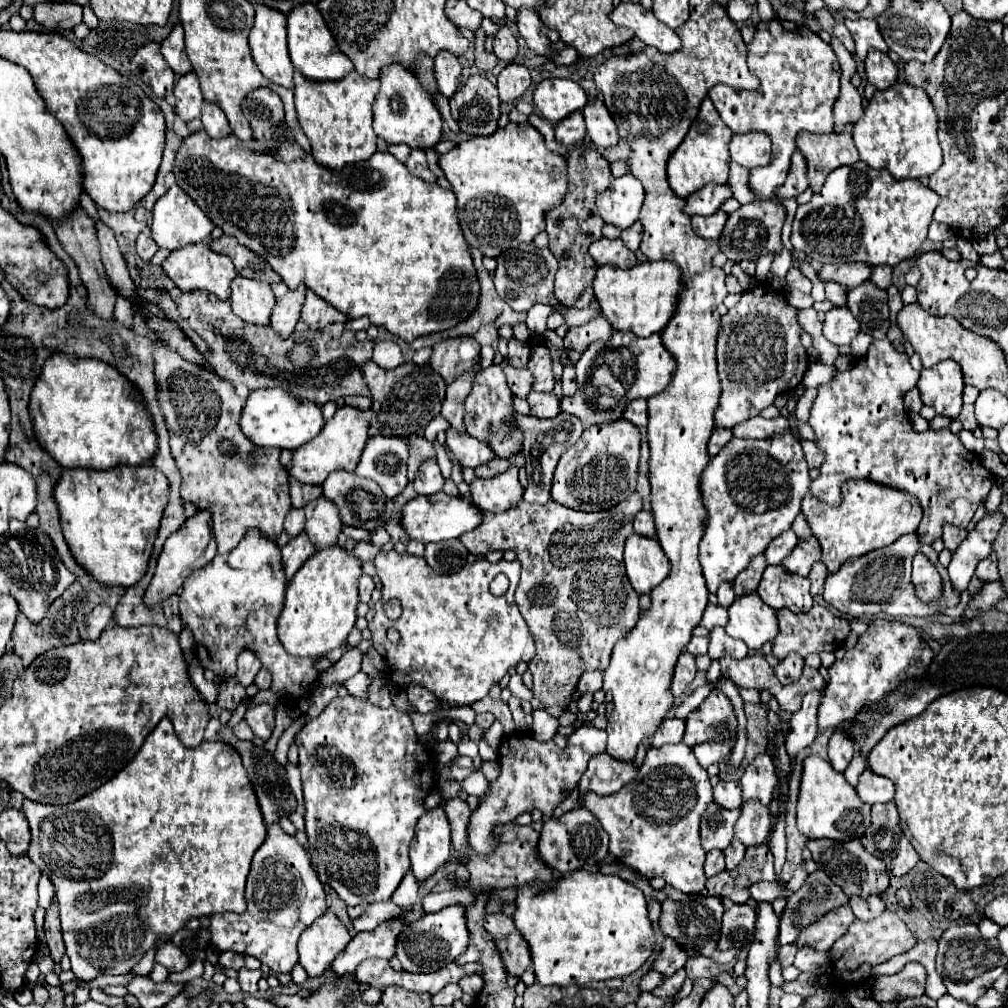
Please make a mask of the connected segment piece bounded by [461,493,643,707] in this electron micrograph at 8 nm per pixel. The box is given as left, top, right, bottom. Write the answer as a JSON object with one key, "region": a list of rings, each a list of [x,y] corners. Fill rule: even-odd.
{"region":[[[633,493],[621,505],[601,513],[581,513],[565,509],[553,501],[547,505],[519,501],[515,507],[503,513],[483,511],[483,521],[477,529],[461,535],[469,553],[479,551],[515,551],[521,563],[521,581],[515,591],[517,607],[529,627],[535,641],[535,657],[527,663],[533,673],[533,693],[545,705],[569,705],[569,697],[585,671],[607,669],[611,651],[619,639],[623,639],[639,621],[639,595],[629,585],[623,567],[623,545],[627,535],[633,533],[633,519],[643,509],[643,499]]]}

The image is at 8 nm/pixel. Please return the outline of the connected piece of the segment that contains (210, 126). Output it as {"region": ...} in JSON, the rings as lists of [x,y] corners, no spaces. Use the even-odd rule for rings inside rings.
{"region":[[[205,101],[203,103],[201,121],[203,121],[203,129],[213,139],[221,139],[221,137],[229,137],[231,135],[229,121],[225,121],[225,113],[221,113],[221,109],[217,109],[217,105],[209,105]]]}

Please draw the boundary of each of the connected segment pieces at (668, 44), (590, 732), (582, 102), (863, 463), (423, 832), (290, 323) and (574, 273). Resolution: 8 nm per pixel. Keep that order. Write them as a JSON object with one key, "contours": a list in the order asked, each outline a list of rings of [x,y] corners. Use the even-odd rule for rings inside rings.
{"contours":[[[[621,1],[611,11],[609,17],[617,25],[633,29],[635,35],[649,47],[657,47],[663,53],[673,53],[673,51],[681,49],[679,35],[671,27],[661,23],[651,11],[643,9],[639,3],[633,3],[633,1],[623,3]]],[[[585,725],[567,737],[567,745],[563,749],[559,749],[553,741],[537,741],[529,731],[515,731],[507,735],[499,745],[501,773],[497,779],[489,781],[489,793],[481,797],[477,809],[471,813],[471,823],[467,827],[469,845],[477,849],[477,853],[489,853],[489,849],[493,849],[493,829],[515,821],[515,817],[523,811],[539,809],[545,817],[551,817],[553,809],[577,787],[589,759],[605,751],[605,741],[605,729]]],[[[545,79],[533,95],[537,111],[551,123],[559,123],[587,105],[585,91],[569,79]]],[[[873,341],[867,355],[863,355],[849,371],[837,371],[837,379],[833,383],[821,385],[819,395],[813,403],[809,425],[817,435],[817,445],[825,451],[825,461],[821,465],[821,475],[811,483],[811,491],[817,499],[839,505],[841,485],[849,479],[869,479],[879,485],[909,493],[915,497],[923,509],[923,519],[917,529],[917,539],[921,543],[933,543],[941,537],[943,525],[951,523],[957,527],[967,527],[973,519],[977,507],[987,501],[991,487],[995,485],[995,477],[989,469],[985,469],[979,457],[967,451],[959,437],[949,429],[929,429],[925,433],[917,433],[911,427],[909,415],[903,407],[903,395],[915,387],[919,379],[919,371],[909,365],[909,357],[905,351],[897,351],[897,347],[889,341]]],[[[435,807],[421,815],[415,839],[411,843],[411,865],[419,881],[431,877],[445,865],[451,853],[451,829],[443,807]]],[[[277,283],[277,285],[273,285],[273,293],[277,297],[277,305],[271,313],[269,325],[275,333],[279,333],[283,339],[287,339],[293,333],[295,323],[299,321],[299,313],[301,313],[307,289],[305,289],[305,285],[299,285],[295,291],[291,291],[285,283]]],[[[585,143],[577,145],[569,155],[569,189],[561,207],[555,207],[547,213],[547,233],[549,233],[549,249],[559,261],[559,271],[555,277],[555,297],[563,305],[571,307],[591,307],[593,303],[593,277],[597,271],[597,263],[589,257],[587,247],[591,241],[601,239],[601,215],[595,209],[597,193],[605,191],[611,183],[609,163]]]]}

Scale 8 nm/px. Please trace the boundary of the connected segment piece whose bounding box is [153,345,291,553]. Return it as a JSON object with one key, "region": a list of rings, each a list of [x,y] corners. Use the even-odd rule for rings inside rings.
{"region":[[[155,345],[153,349],[153,359],[155,359],[155,379],[157,379],[157,401],[159,401],[159,407],[161,407],[161,413],[163,413],[163,419],[165,419],[165,425],[169,429],[169,445],[171,445],[171,455],[179,467],[179,473],[181,473],[181,497],[195,503],[199,509],[209,509],[211,511],[211,517],[213,517],[213,533],[215,533],[215,539],[217,539],[217,551],[219,553],[229,553],[233,547],[239,545],[239,541],[245,537],[245,533],[249,529],[257,529],[261,531],[265,537],[269,539],[275,539],[281,531],[283,531],[283,519],[285,515],[289,513],[291,509],[291,499],[289,499],[289,473],[281,467],[279,463],[279,449],[261,449],[259,445],[253,445],[239,429],[237,425],[237,419],[241,417],[241,409],[243,409],[243,401],[237,397],[235,393],[235,387],[221,379],[217,373],[201,367],[201,365],[195,365],[187,359],[183,359],[177,351],[173,351],[171,347],[167,345]]]}

